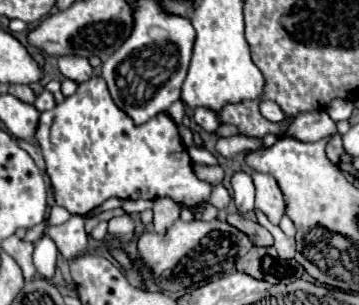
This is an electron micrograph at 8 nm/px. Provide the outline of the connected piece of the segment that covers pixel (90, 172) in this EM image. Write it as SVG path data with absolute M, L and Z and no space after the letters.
M91 77L79 83L77 91L53 109L49 129L51 151L45 151L43 145L43 113L37 123L35 139L47 165L53 199L73 215L87 215L111 197L167 197L197 213L203 213L209 205L213 185L195 175L177 123L167 113L159 113L159 117L135 125L131 117L115 105L103 77Z

